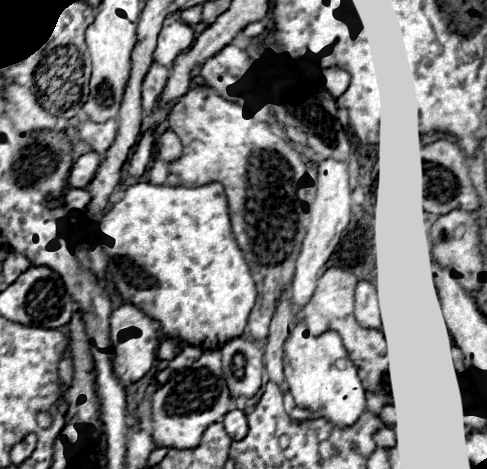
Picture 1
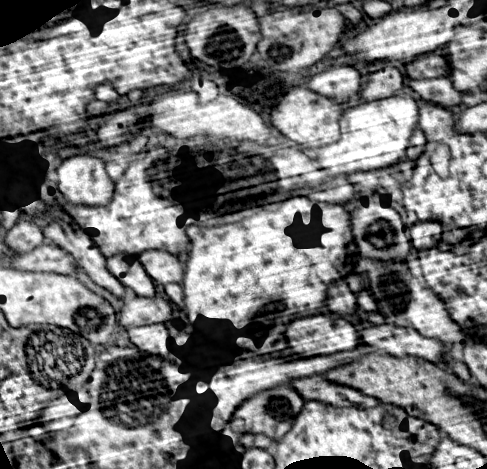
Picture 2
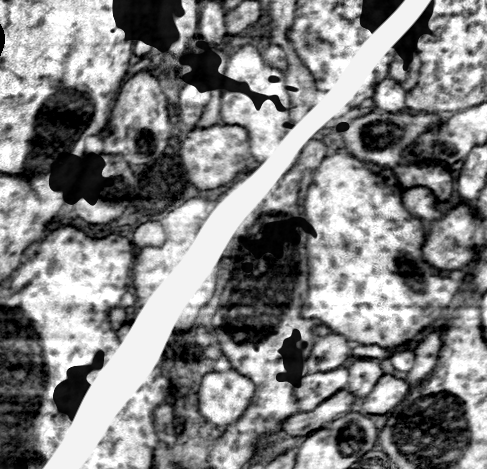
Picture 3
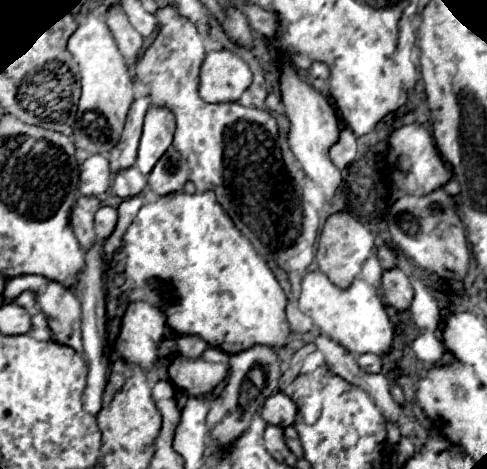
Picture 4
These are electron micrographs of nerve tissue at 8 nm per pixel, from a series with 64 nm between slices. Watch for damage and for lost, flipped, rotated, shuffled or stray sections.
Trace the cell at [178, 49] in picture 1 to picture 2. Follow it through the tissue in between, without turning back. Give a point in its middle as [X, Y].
[25, 235]

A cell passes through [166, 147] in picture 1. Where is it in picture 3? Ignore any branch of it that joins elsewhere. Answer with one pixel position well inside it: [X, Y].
[331, 352]

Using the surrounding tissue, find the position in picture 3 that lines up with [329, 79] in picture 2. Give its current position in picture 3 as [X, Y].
[187, 111]

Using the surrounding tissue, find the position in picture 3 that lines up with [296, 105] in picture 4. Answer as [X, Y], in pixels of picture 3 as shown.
[184, 322]

